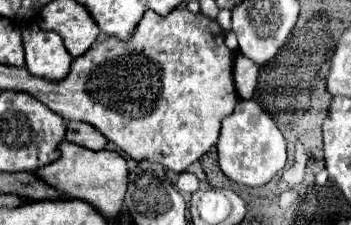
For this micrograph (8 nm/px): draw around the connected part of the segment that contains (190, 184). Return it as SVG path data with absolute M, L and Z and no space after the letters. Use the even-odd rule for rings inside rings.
M182 173L180 177L178 177L178 189L180 191L188 191L188 193L194 193L196 189L198 189L198 185L200 185L200 181L198 181L198 177L194 175L194 173Z

